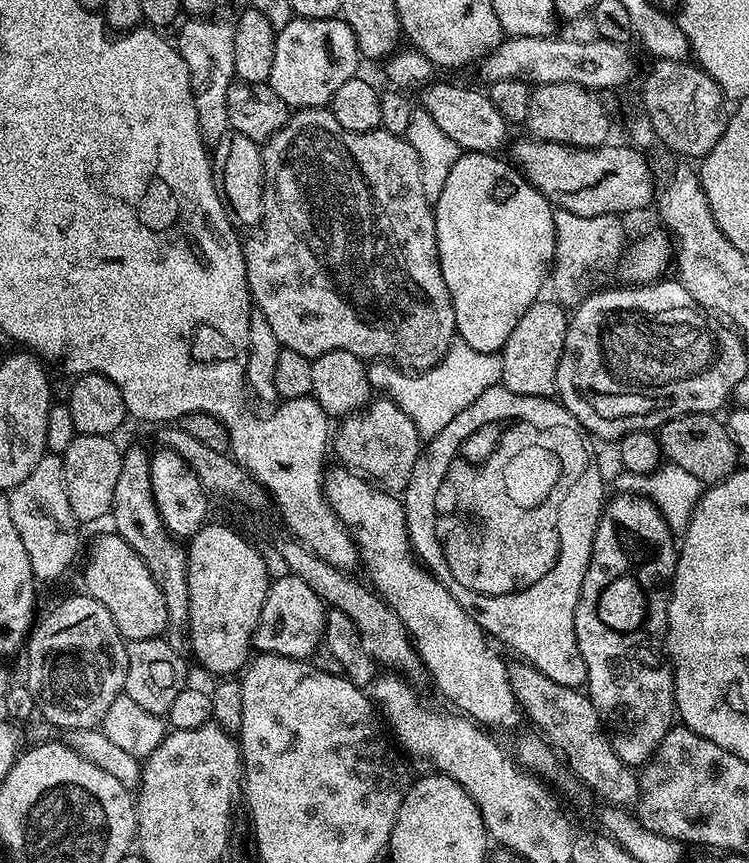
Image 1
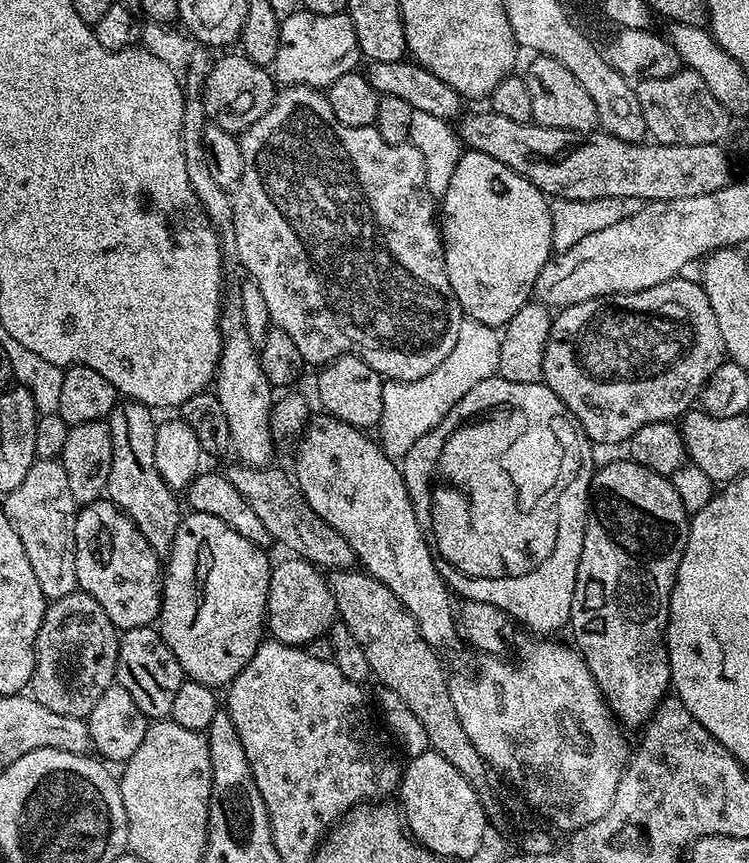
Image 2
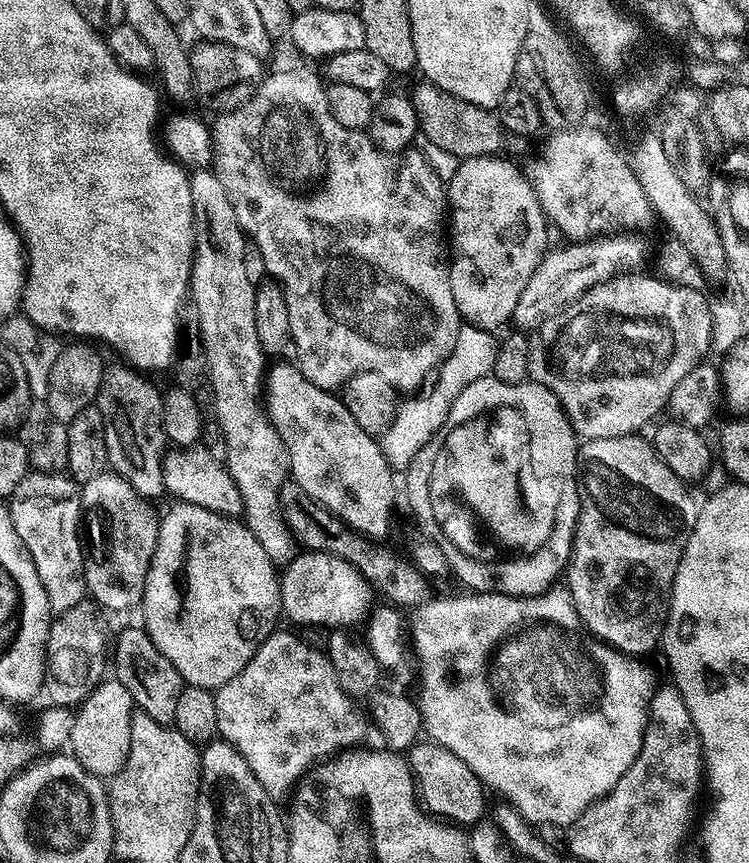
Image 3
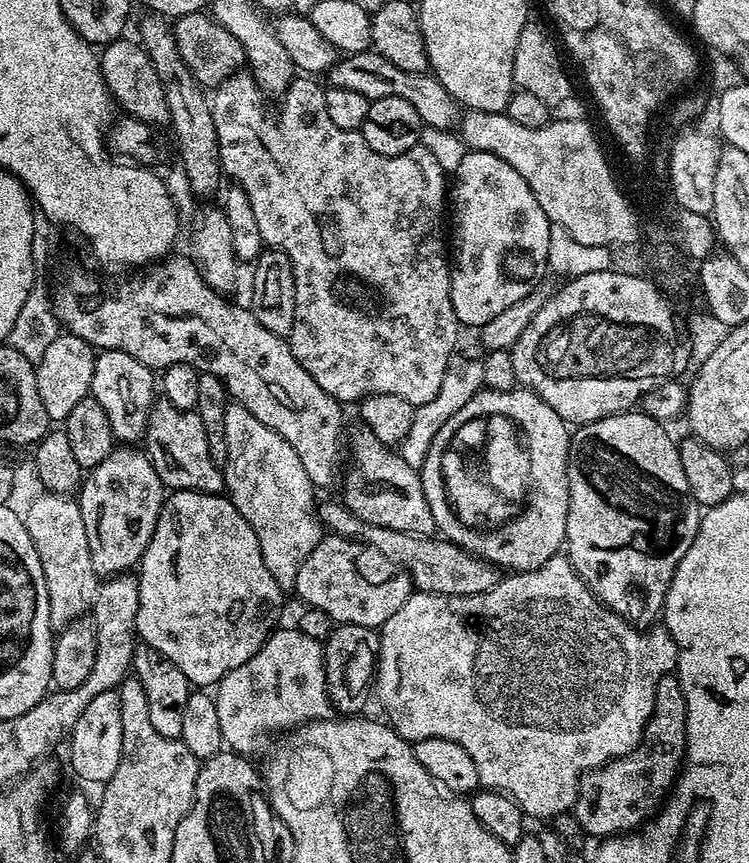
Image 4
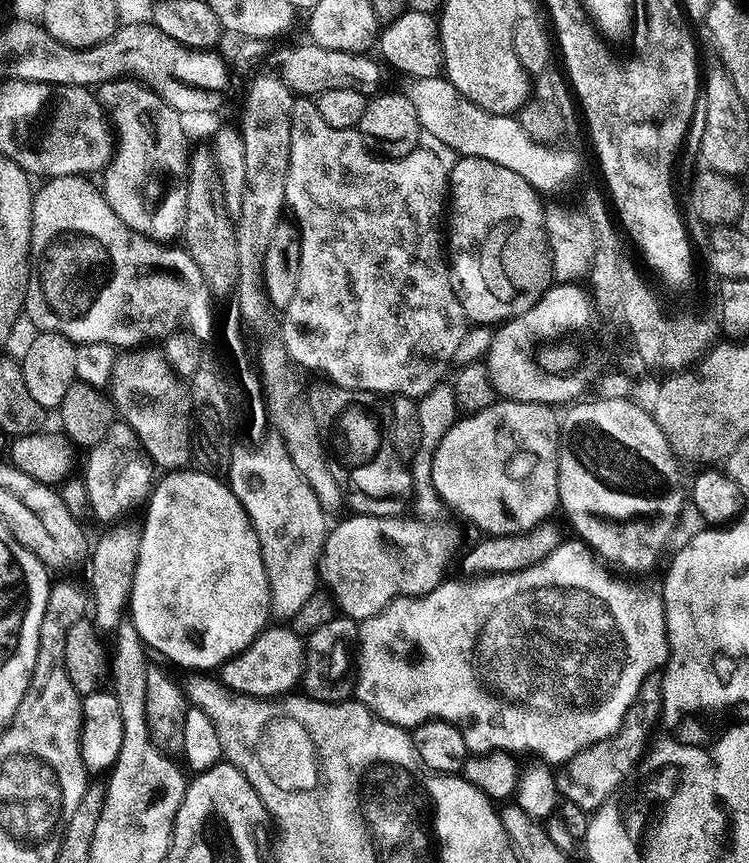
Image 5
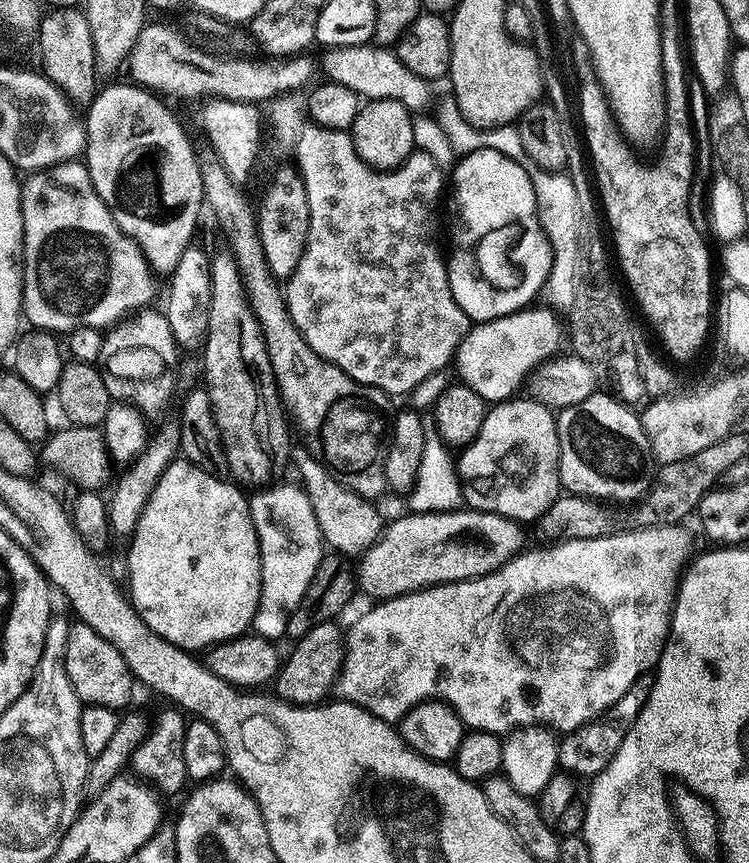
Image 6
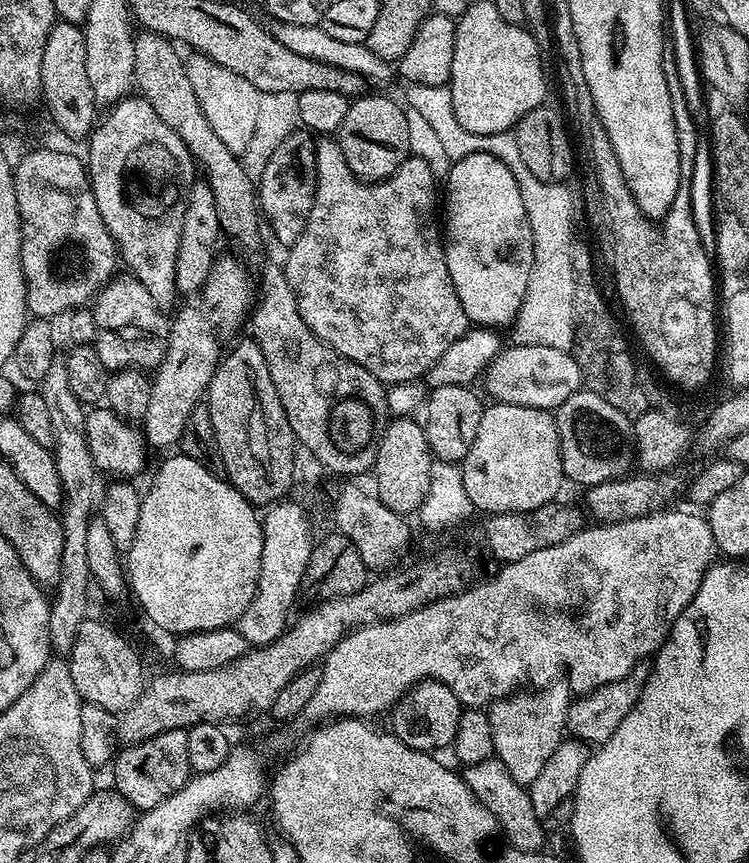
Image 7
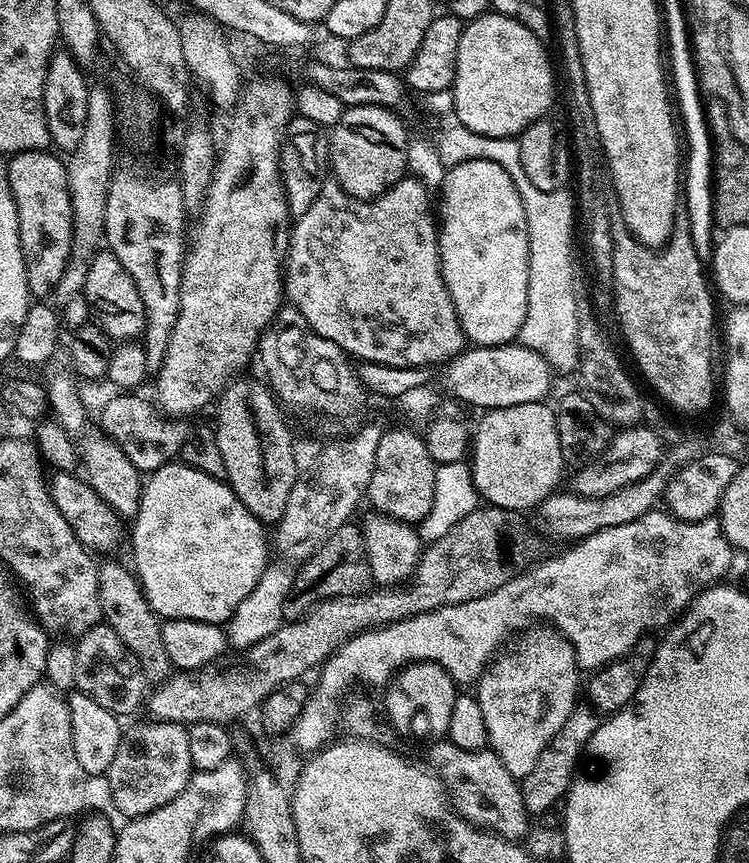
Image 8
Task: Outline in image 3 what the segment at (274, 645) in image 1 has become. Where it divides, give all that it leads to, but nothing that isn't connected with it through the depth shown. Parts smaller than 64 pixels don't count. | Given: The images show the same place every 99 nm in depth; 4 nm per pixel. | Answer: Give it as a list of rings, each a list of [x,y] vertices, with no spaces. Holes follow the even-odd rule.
[[[327,550],[301,551],[283,565],[279,578],[280,611],[285,617],[289,616],[296,624],[340,624],[336,626],[348,626],[344,624],[356,624],[360,619],[361,623],[365,619],[364,603],[371,598],[373,589],[368,581],[356,571],[355,566],[333,552]]]

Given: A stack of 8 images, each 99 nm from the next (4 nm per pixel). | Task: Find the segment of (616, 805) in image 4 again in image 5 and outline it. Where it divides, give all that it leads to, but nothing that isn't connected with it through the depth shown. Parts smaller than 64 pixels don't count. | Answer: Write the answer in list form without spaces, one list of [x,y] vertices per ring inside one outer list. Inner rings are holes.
[[[652,672],[642,682],[640,693],[633,704],[632,709],[626,714],[624,725],[619,732],[613,734],[608,740],[599,740],[596,744],[591,744],[589,748],[583,748],[578,754],[574,754],[563,765],[562,772],[564,777],[560,776],[558,780],[559,787],[562,789],[564,800],[574,802],[582,806],[582,810],[589,814],[596,811],[597,808],[609,803],[612,796],[620,788],[620,783],[632,772],[632,767],[636,763],[641,763],[642,752],[636,747],[644,740],[644,735],[652,728],[652,723],[659,721],[662,716],[662,682],[663,675],[660,672]]]

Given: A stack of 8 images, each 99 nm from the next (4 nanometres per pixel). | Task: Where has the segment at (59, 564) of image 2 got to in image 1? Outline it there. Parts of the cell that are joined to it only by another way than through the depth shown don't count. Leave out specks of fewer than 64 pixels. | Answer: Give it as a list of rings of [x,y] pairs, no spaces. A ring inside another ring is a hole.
[[[46,454],[38,466],[30,470],[30,478],[14,486],[7,498],[10,518],[14,518],[18,538],[22,538],[22,546],[26,546],[26,554],[30,558],[32,575],[40,582],[62,579],[76,560],[81,531],[74,518],[74,510],[70,510],[70,498],[66,498],[63,455]]]

